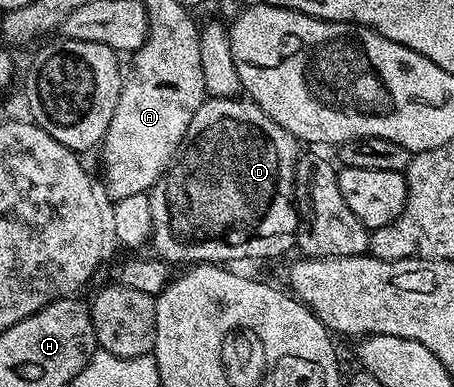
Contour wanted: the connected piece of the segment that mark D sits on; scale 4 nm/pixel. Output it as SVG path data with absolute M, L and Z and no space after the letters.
M214 97L211 98L210 104L217 108L217 112L208 112L209 110L201 110L194 114L194 118L190 118L190 126L186 130L184 140L180 144L180 151L172 158L172 163L168 165L167 171L162 173L158 178L158 182L150 190L148 201L150 202L150 214L152 215L152 235L150 237L150 248L153 248L157 257L163 258L173 266L191 266L193 264L218 264L223 265L225 262L232 262L228 260L248 260L257 256L260 260L268 260L271 256L280 256L283 252L293 251L296 248L296 163L299 162L302 155L301 145L298 143L295 136L292 136L286 130L282 130L282 126L278 126L278 122L274 122L274 118L270 118L261 108L255 107L251 100L247 98L237 97Z

